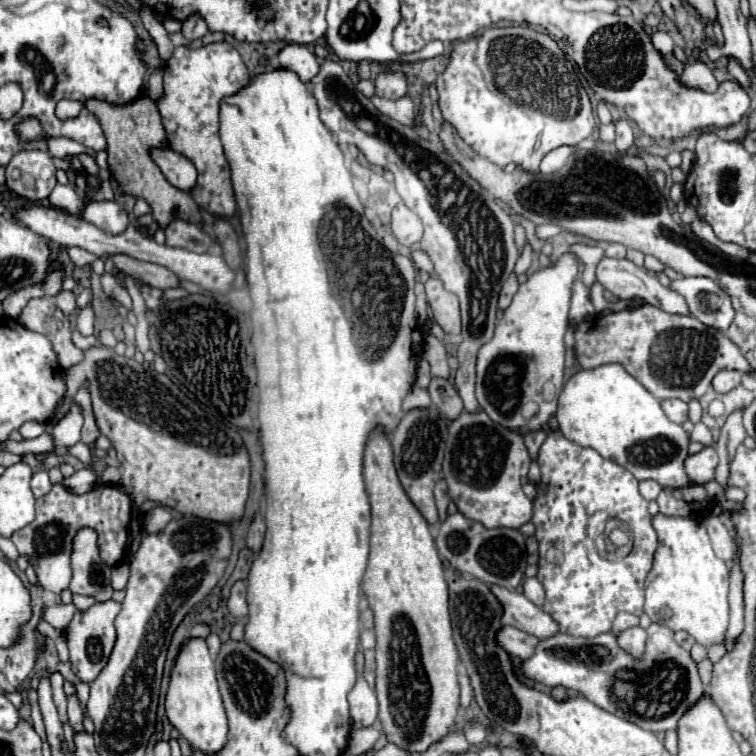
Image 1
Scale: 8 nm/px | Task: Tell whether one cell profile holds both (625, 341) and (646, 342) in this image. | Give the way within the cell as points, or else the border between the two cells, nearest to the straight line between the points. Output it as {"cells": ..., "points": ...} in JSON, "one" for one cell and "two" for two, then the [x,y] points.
{"cells":"one","points":[[621,340],[634,333]]}

